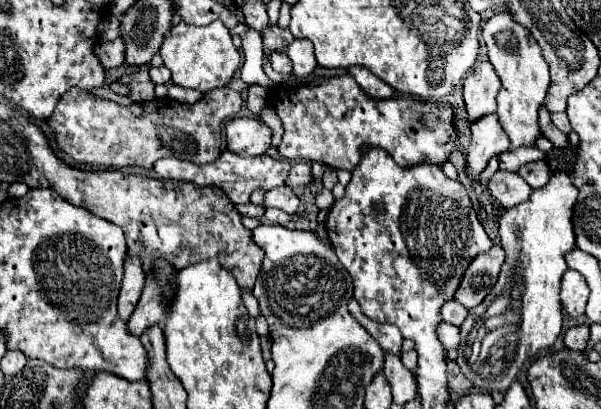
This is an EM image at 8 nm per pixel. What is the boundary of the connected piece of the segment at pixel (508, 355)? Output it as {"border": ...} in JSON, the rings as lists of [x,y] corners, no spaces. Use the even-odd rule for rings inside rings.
{"border":[[[560,169],[550,175],[550,181],[542,189],[534,189],[528,201],[504,209],[498,219],[506,259],[502,263],[494,289],[480,305],[468,311],[468,317],[460,327],[462,341],[456,359],[464,375],[482,393],[504,393],[524,361],[534,357],[540,349],[550,347],[560,335],[560,281],[564,271],[568,269],[564,253],[576,247],[572,227],[572,211],[576,199],[578,189],[574,185],[572,173],[568,169]],[[502,293],[508,293],[514,309],[508,309],[506,313],[496,317],[486,317],[486,309]]]}

